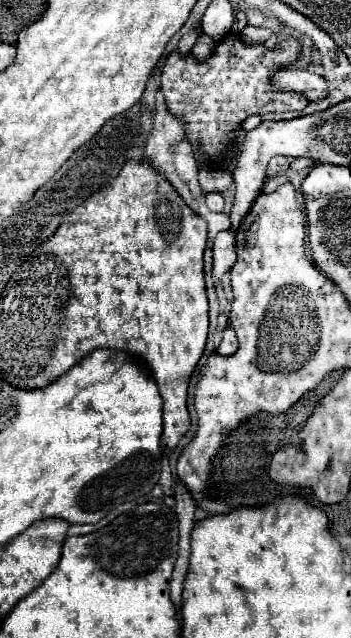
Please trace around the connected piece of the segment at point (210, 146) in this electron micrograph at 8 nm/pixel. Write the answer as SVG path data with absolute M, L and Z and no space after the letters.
M229 31L227 35L223 35L217 41L213 53L205 61L197 61L193 57L193 53L183 55L183 53L179 53L179 49L171 51L171 55L165 59L163 69L161 69L161 91L163 91L169 113L183 121L183 129L185 129L185 135L187 135L189 143L193 145L193 155L195 155L197 165L205 163L205 165L209 165L213 169L219 169L221 155L227 151L229 135L233 131L237 131L249 115L255 115L255 113L281 113L281 111L303 111L307 107L309 101L301 93L273 89L271 83L269 83L269 79L277 71L293 65L299 59L299 53L301 53L301 45L293 37L283 39L279 45L269 49L265 45L247 45L241 39L241 35L233 33L233 31Z

